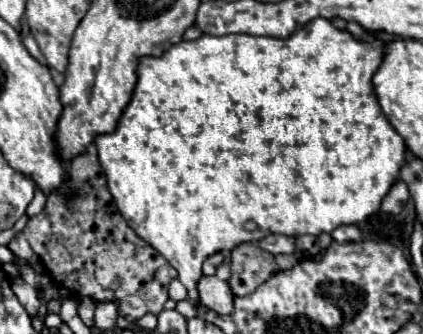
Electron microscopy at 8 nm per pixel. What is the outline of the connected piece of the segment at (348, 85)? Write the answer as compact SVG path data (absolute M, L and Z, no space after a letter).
M317 17L313 19L311 23L307 23L305 27L297 29L293 35L285 37L285 39L277 39L277 37L253 37L253 35L223 35L223 37L213 37L213 35L203 35L195 41L181 41L177 45L173 45L169 51L165 51L161 57L143 57L139 61L139 81L137 81L137 87L133 91L133 99L129 101L129 105L125 107L121 119L119 119L119 125L115 129L115 133L111 135L99 135L95 139L95 147L99 151L99 163L107 175L107 185L109 185L109 191L113 191L113 199L115 199L115 205L117 209L123 213L123 217L127 219L127 225L131 225L131 229L135 229L135 233L145 239L151 247L155 247L179 273L179 281L187 287L187 295L189 295L189 301L195 305L195 307L201 307L201 301L199 301L199 291L197 291L197 283L199 283L199 277L203 277L201 273L201 265L203 261L217 253L217 251L231 251L235 249L239 243L245 243L245 241L261 241L263 237L271 235L271 233L281 233L281 235L287 235L287 237L297 237L297 235L319 235L319 233L333 233L339 225L355 225L355 223L361 223L365 221L367 217L371 217L373 213L379 211L379 205L383 201L383 197L387 195L387 189L391 189L391 185L399 179L399 169L407 163L407 147L405 147L405 141L399 137L399 133L391 127L389 121L383 121L383 111L381 111L381 105L379 105L379 99L375 97L375 87L373 87L373 75L375 71L379 69L381 61L383 61L383 55L385 55L385 49L387 49L387 43L379 37L375 37L373 41L365 41L365 39L355 39L349 31L341 31L337 27L331 25L329 19L325 17Z

